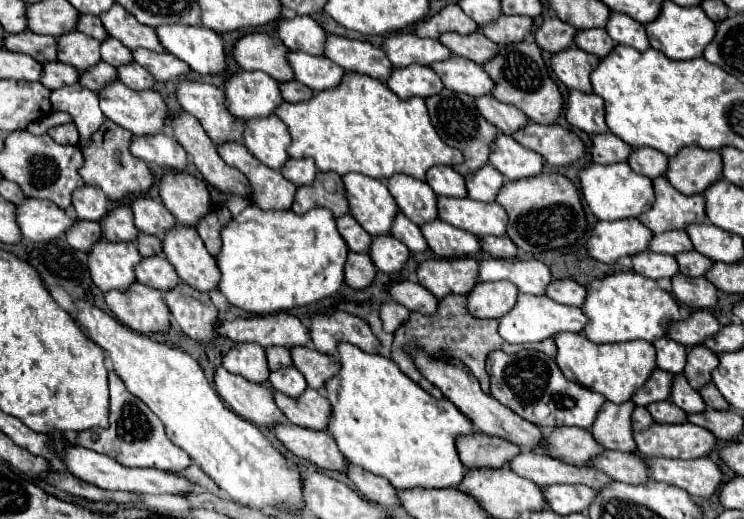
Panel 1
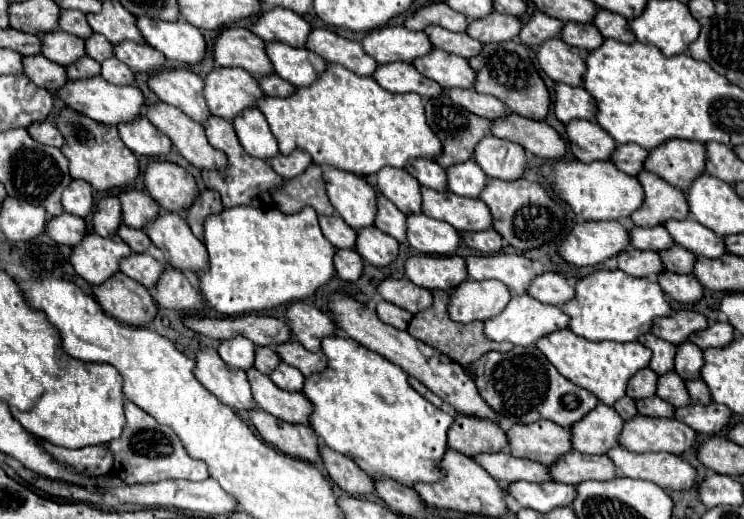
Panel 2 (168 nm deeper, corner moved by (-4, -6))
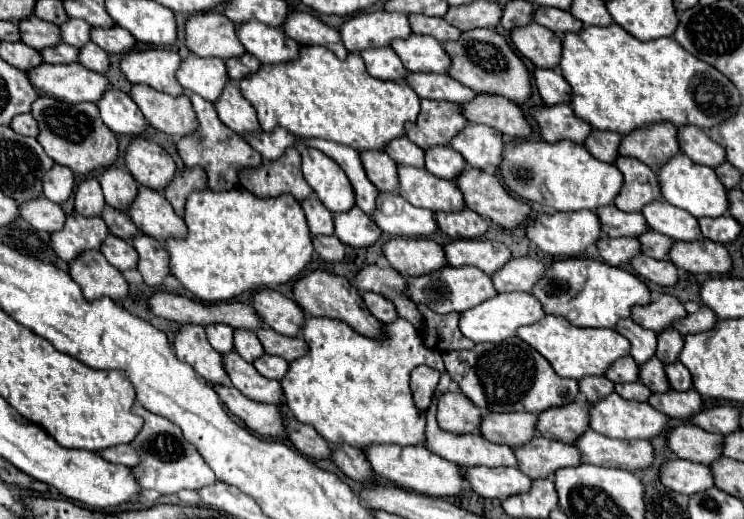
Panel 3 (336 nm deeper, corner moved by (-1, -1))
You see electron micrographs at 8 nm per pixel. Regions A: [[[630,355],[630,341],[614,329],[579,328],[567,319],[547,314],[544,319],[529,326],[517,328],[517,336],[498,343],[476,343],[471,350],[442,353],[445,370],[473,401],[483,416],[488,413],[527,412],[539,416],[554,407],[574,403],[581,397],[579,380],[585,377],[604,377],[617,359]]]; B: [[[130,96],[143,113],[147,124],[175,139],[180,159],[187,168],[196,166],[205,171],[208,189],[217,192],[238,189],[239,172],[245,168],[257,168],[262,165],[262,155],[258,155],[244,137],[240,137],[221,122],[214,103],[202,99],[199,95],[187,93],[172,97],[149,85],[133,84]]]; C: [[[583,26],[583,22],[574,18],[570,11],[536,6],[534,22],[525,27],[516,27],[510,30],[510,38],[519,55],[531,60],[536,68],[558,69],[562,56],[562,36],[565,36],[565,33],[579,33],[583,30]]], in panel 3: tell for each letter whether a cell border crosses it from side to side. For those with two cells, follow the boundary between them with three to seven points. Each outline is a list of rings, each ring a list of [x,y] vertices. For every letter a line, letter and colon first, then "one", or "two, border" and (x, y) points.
A: two, border (517, 336), (532, 346), (560, 376), (578, 380)
B: two, border (189, 94), (189, 100), (197, 119), (197, 127), (191, 134), (182, 135), (175, 139)
C: two, border (533, 22), (546, 26), (561, 36)

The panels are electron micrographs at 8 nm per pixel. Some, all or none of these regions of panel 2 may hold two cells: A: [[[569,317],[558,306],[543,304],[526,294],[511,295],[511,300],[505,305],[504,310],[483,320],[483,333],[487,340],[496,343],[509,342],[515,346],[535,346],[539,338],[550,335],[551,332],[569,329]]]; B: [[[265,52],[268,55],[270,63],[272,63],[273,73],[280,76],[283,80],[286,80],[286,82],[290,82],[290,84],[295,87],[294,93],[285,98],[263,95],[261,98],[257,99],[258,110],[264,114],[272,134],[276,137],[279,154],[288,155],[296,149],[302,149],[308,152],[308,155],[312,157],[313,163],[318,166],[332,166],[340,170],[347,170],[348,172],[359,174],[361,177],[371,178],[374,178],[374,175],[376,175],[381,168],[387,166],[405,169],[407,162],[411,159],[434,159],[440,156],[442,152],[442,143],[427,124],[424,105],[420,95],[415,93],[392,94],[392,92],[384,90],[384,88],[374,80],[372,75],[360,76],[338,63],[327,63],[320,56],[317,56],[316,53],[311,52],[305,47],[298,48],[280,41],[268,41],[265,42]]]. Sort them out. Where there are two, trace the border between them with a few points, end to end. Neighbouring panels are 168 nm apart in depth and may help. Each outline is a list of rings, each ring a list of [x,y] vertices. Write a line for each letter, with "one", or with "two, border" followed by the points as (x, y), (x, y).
A: one
B: two, border (327, 63), (321, 73), (310, 83), (305, 86), (295, 87)

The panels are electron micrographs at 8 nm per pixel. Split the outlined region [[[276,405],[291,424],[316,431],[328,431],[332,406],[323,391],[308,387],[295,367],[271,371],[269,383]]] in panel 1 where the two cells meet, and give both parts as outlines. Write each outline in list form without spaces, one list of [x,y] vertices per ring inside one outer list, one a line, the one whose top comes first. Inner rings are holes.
[[[295,367],[271,371],[268,384],[289,398],[298,398],[309,388],[306,378]]]
[[[308,388],[305,394],[298,398],[289,398],[285,394],[275,393],[276,405],[291,424],[316,431],[328,431],[332,406],[323,391]]]

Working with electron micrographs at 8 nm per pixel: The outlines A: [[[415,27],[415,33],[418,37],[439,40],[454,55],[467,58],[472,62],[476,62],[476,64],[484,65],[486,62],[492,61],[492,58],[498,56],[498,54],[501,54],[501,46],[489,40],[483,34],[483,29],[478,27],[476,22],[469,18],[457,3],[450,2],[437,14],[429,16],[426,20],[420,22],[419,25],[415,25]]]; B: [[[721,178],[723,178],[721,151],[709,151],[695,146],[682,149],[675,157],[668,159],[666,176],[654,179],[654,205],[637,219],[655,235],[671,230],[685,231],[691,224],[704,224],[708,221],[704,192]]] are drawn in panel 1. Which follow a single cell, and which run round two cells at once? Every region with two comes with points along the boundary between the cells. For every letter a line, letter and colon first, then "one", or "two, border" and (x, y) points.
A: two, border (479, 28), (465, 35), (447, 32), (438, 39)
B: two, border (664, 177), (681, 193), (703, 194)

